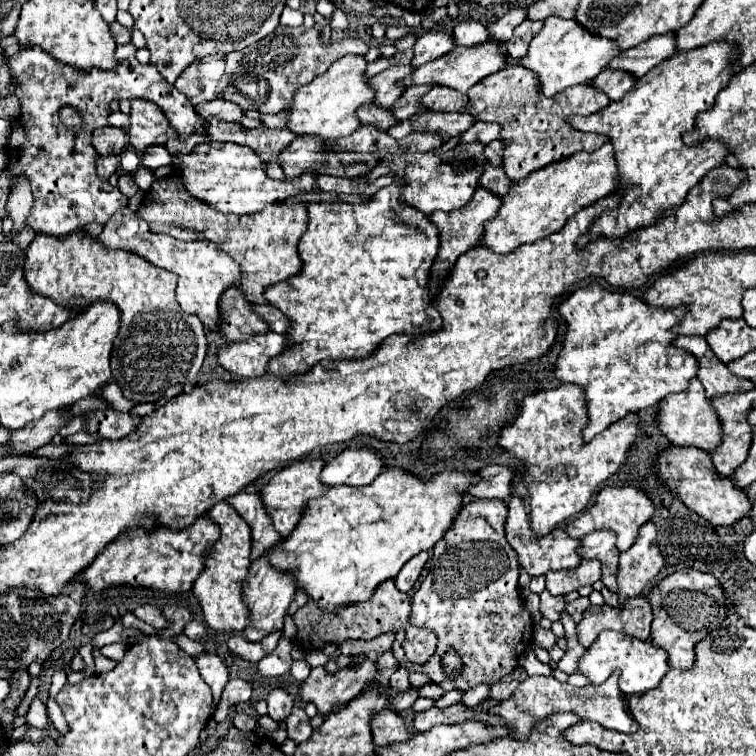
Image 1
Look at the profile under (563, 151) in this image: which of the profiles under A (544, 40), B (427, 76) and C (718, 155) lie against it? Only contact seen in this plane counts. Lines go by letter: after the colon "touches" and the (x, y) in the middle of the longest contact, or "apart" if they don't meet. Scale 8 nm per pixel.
A: touches (537, 83)
B: touches (473, 85)
C: touches (587, 115)

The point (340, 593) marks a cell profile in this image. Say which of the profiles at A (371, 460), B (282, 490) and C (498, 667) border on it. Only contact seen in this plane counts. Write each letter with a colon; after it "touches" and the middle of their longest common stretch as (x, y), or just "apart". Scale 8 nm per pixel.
A: touches (356, 486)
B: touches (304, 510)
C: touches (449, 527)

